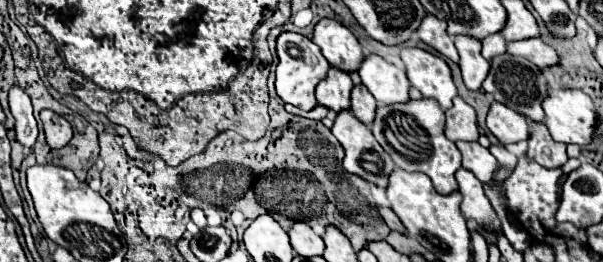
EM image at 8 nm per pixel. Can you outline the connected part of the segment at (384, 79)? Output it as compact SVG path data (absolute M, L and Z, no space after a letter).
M369 54L363 58L359 76L361 82L375 96L377 104L395 104L409 100L409 80L405 72L377 54Z

